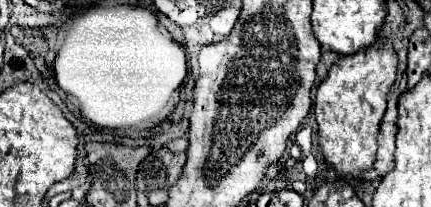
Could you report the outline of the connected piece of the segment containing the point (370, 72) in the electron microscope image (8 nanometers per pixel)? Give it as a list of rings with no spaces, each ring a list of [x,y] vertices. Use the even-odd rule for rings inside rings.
[[[379,36],[371,46],[343,56],[339,64],[333,64],[327,78],[319,84],[315,96],[315,118],[319,124],[321,154],[329,166],[341,174],[359,178],[363,170],[373,168],[377,152],[379,122],[385,114],[387,92],[395,82],[397,52],[391,40]]]

